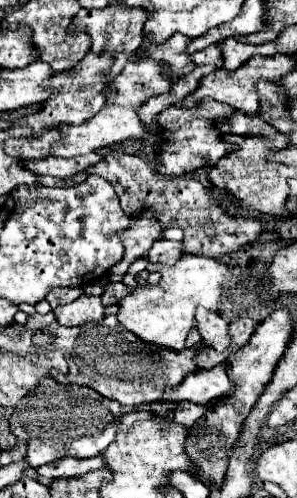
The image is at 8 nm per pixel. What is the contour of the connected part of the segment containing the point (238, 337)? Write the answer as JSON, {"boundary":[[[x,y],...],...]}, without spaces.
{"boundary":[[[246,317],[246,319],[238,319],[234,323],[230,323],[230,335],[232,335],[232,347],[242,347],[246,341],[250,341],[254,329],[256,329],[256,321]]]}

